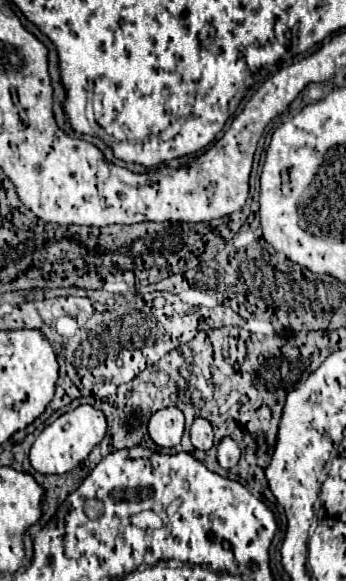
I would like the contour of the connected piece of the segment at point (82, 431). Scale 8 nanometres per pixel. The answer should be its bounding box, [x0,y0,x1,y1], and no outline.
[30,405,106,475]

